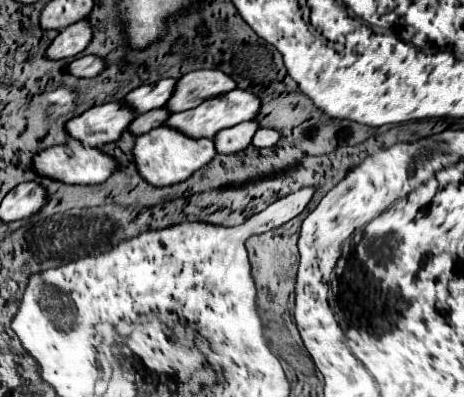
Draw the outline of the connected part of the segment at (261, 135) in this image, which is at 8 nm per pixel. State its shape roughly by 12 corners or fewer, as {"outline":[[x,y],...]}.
{"outline":[[258,129],[254,147],[272,147],[282,133],[276,129]]}

